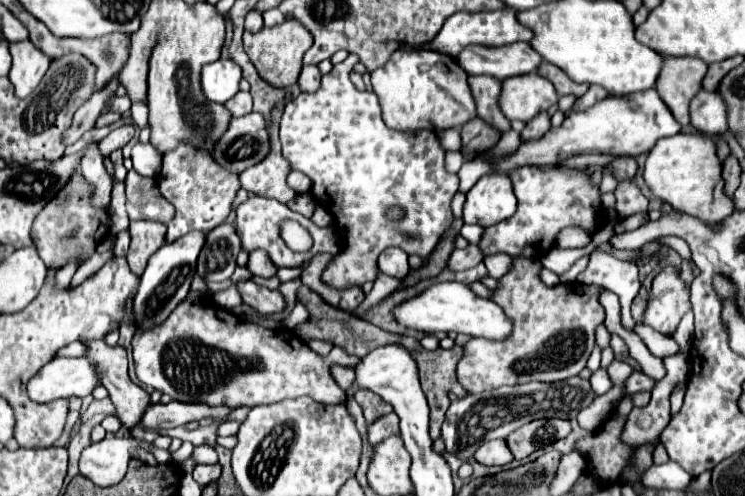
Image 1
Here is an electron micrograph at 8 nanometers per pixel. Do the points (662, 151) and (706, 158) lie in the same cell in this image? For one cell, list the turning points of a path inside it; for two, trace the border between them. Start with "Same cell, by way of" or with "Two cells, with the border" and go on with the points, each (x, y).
Same cell, by way of (669, 144)

